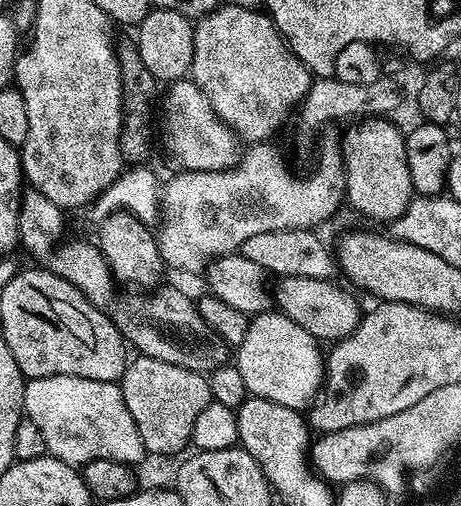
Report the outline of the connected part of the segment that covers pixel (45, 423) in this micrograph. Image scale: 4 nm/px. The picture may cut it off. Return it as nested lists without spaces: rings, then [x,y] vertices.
[[[50,375],[25,380],[23,416],[29,417],[38,426],[38,431],[42,431],[48,453],[68,465],[83,467],[94,459],[114,459],[118,463],[136,467],[146,456],[142,435],[138,435],[138,427],[134,427],[134,418],[126,408],[126,399],[115,381],[95,381],[70,375]]]

